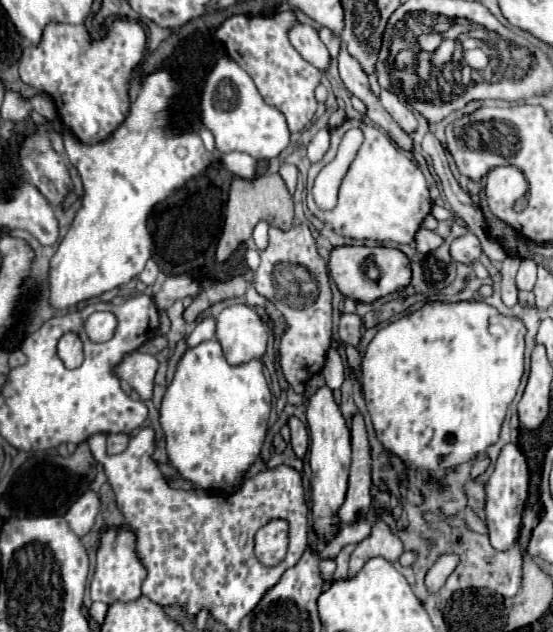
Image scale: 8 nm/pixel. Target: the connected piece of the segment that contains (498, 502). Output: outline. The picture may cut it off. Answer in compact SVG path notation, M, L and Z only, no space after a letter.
M507 444L501 452L499 458L495 462L495 468L485 484L485 515L487 528L489 528L489 538L491 544L497 550L509 550L517 538L519 538L519 530L521 530L521 516L523 516L523 508L525 508L525 500L528 496L529 486L529 470L527 470L527 460L523 456L523 452L513 446Z

